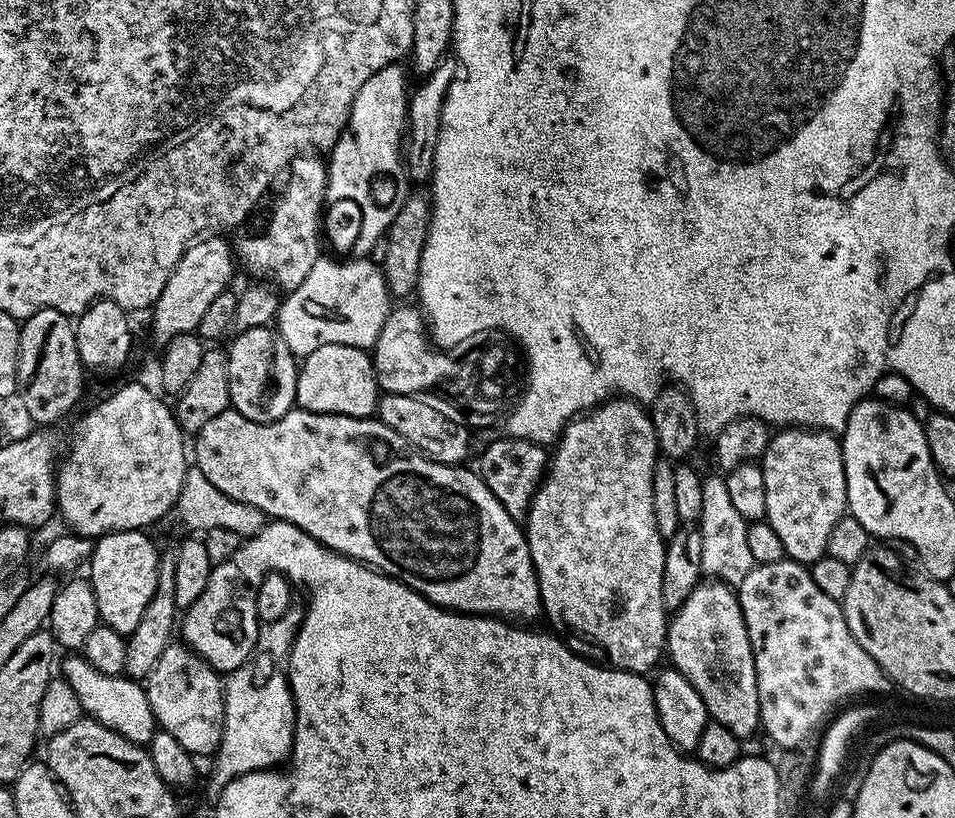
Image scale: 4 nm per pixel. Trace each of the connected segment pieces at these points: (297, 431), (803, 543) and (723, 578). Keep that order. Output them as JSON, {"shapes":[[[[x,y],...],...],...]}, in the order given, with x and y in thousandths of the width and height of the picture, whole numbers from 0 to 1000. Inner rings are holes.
{"shapes":[[[[307,498],[305,504],[301,504],[295,511],[291,511],[282,518],[271,518],[270,516],[262,516],[262,511],[258,511],[252,504],[240,501],[228,506],[228,511],[220,511],[220,516],[216,516],[216,521],[212,521],[212,526],[204,529],[205,538],[205,562],[204,571],[212,575],[212,579],[216,579],[216,584],[220,584],[220,589],[224,589],[224,594],[228,594],[228,599],[232,599],[232,604],[237,604],[241,609],[245,609],[249,614],[258,614],[262,619],[266,619],[270,623],[276,626],[277,632],[285,636],[298,636],[308,643],[312,643],[320,653],[325,653],[334,665],[340,665],[347,670],[349,675],[355,675],[357,680],[363,680],[365,685],[376,685],[378,689],[385,691],[386,694],[392,694],[396,699],[402,699],[406,704],[413,705],[417,711],[421,711],[425,716],[429,716],[438,726],[445,729],[450,736],[454,736],[461,743],[467,743],[471,748],[488,748],[491,753],[518,753],[533,760],[557,760],[553,758],[566,757],[568,744],[565,742],[565,718],[563,716],[563,707],[559,697],[559,687],[555,682],[555,667],[550,647],[538,633],[534,633],[534,628],[530,628],[530,623],[526,619],[526,614],[521,614],[521,609],[517,609],[517,604],[513,604],[513,599],[509,594],[509,589],[505,589],[502,576],[490,573],[490,570],[479,570],[475,567],[461,567],[458,562],[450,562],[446,557],[441,557],[439,553],[428,546],[425,535],[421,535],[413,526],[408,526],[408,521],[404,521],[396,511],[371,511],[370,509],[351,509],[350,506],[333,506],[332,504],[323,504],[319,499]]],[[[823,523],[805,537],[798,571],[802,592],[802,637],[819,660],[822,681],[843,692],[860,685],[867,674],[874,641],[888,626],[881,539],[870,528]]],[[[757,581],[736,583],[735,623],[731,637],[731,649],[735,658],[735,697],[737,704],[763,716],[774,716],[777,707],[785,702],[790,692],[784,664],[781,663],[784,638],[773,628]]]]}

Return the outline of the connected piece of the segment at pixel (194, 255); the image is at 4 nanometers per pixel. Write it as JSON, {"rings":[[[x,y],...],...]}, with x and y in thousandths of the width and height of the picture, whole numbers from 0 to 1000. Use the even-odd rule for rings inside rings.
{"rings":[[[222,286],[202,296],[191,311],[186,325],[182,325],[170,359],[157,381],[159,406],[168,418],[175,418],[192,406],[205,406],[207,394],[212,394],[212,384],[216,384],[220,369],[224,369],[228,359],[240,356],[243,323],[245,328],[245,303],[230,289],[234,287]]]}

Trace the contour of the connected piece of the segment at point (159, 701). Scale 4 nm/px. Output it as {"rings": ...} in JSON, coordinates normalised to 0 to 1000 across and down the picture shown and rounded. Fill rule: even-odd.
{"rings":[[[181,785],[170,795],[170,804],[161,809],[161,819],[153,829],[153,845],[166,894],[179,897],[186,912],[205,927],[221,925],[230,913],[235,891],[232,826],[195,786]]]}

